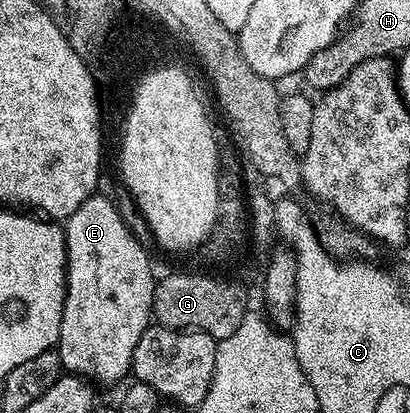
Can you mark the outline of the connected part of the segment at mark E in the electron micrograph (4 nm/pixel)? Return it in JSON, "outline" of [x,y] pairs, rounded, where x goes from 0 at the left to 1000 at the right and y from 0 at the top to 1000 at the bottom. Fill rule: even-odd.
{"outline":[[[241,465],[224,470],[220,479],[207,484],[207,494],[198,494],[198,504],[188,504],[188,513],[178,513],[159,530],[154,569],[163,593],[163,714],[154,738],[149,804],[144,806],[139,845],[144,850],[144,869],[161,903],[207,915],[224,930],[244,925],[251,935],[271,935],[278,925],[290,925],[300,913],[312,913],[320,906],[324,843],[334,843],[334,823],[344,823],[344,814],[359,801],[359,792],[371,787],[373,763],[368,748],[373,746],[373,707],[378,705],[383,663],[368,656],[368,625],[359,617],[356,600],[329,579],[327,562],[310,550],[307,533],[290,521],[288,504],[266,482],[249,479],[246,472],[249,467]]]}

